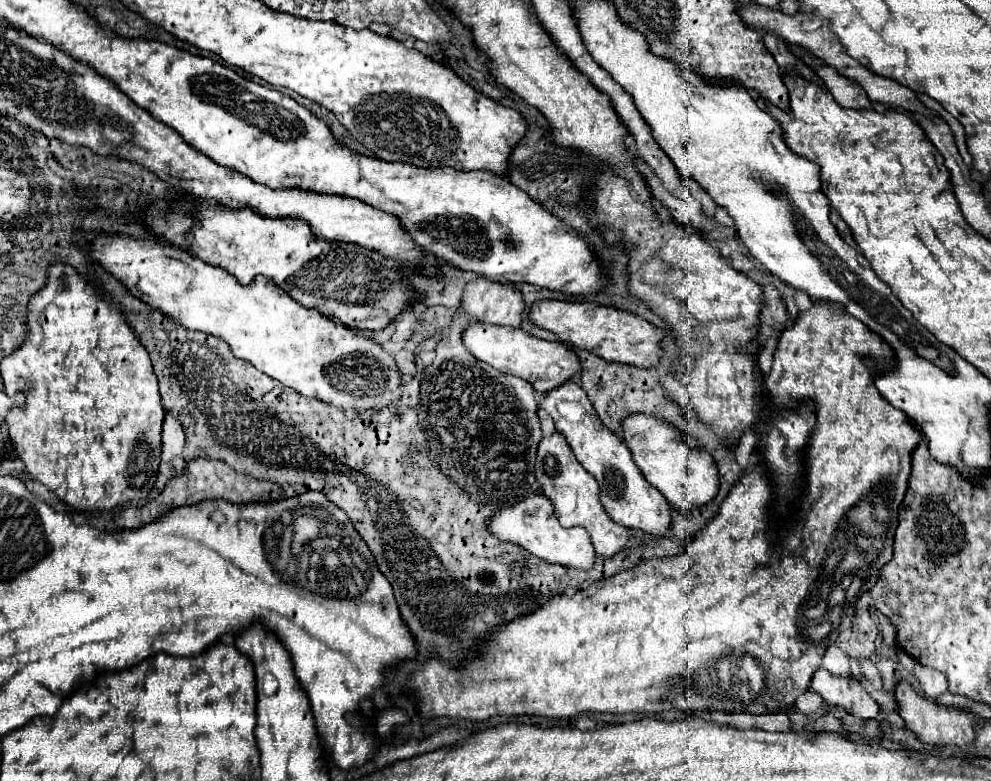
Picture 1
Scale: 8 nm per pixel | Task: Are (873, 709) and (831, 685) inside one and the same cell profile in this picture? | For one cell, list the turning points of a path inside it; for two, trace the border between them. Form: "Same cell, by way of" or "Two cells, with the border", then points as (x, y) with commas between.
Same cell, by way of (862, 709), (855, 695), (843, 700)

